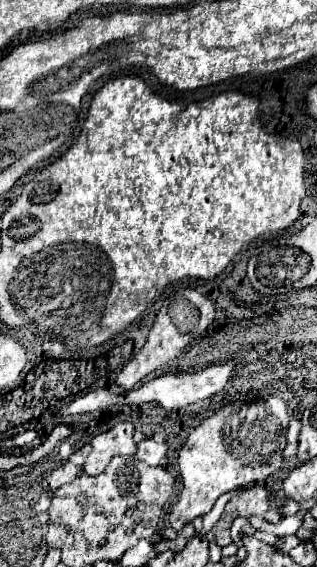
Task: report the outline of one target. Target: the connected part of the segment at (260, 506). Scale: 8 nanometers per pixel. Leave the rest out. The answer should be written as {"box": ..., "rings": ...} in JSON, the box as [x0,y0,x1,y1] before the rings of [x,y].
{"box":[215,485,297,531],"rings":[[[261,485],[247,487],[225,505],[225,511],[223,511],[221,519],[215,523],[215,527],[223,525],[223,529],[231,531],[231,525],[233,525],[235,517],[252,515],[264,517],[265,513],[267,513],[267,507],[275,507],[279,511],[277,505],[281,505],[281,503],[285,505],[283,515],[293,515],[297,511],[297,503],[291,501],[291,499],[283,499],[283,497],[267,491]]]}

